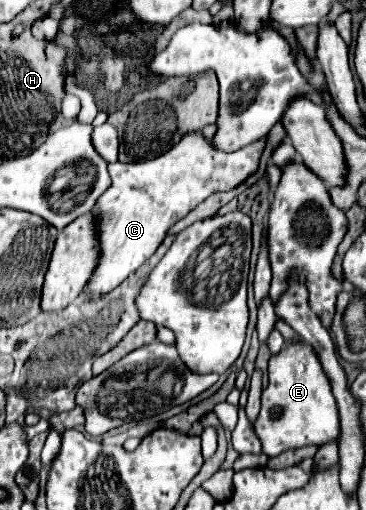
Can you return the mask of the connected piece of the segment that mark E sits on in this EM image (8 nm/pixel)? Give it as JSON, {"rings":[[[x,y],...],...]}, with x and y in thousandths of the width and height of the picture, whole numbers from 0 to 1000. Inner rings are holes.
{"rings":[[[792,675],[765,694],[738,702],[732,761],[716,769],[716,800],[694,827],[694,843],[716,867],[716,886],[727,894],[760,894],[776,882],[847,871],[885,875],[902,863],[923,863],[929,827],[907,761],[863,690],[842,675]],[[749,796],[770,800],[770,816],[760,824],[738,820],[738,800]]]}

